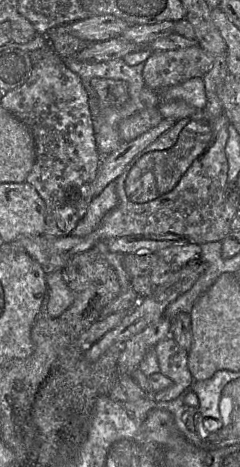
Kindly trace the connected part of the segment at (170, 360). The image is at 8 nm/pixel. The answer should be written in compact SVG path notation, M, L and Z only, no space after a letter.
M172 336L160 341L155 349L159 373L170 378L173 383L170 387L152 395L152 397L154 400L160 397L178 398L195 382L188 368L189 352L182 348Z

